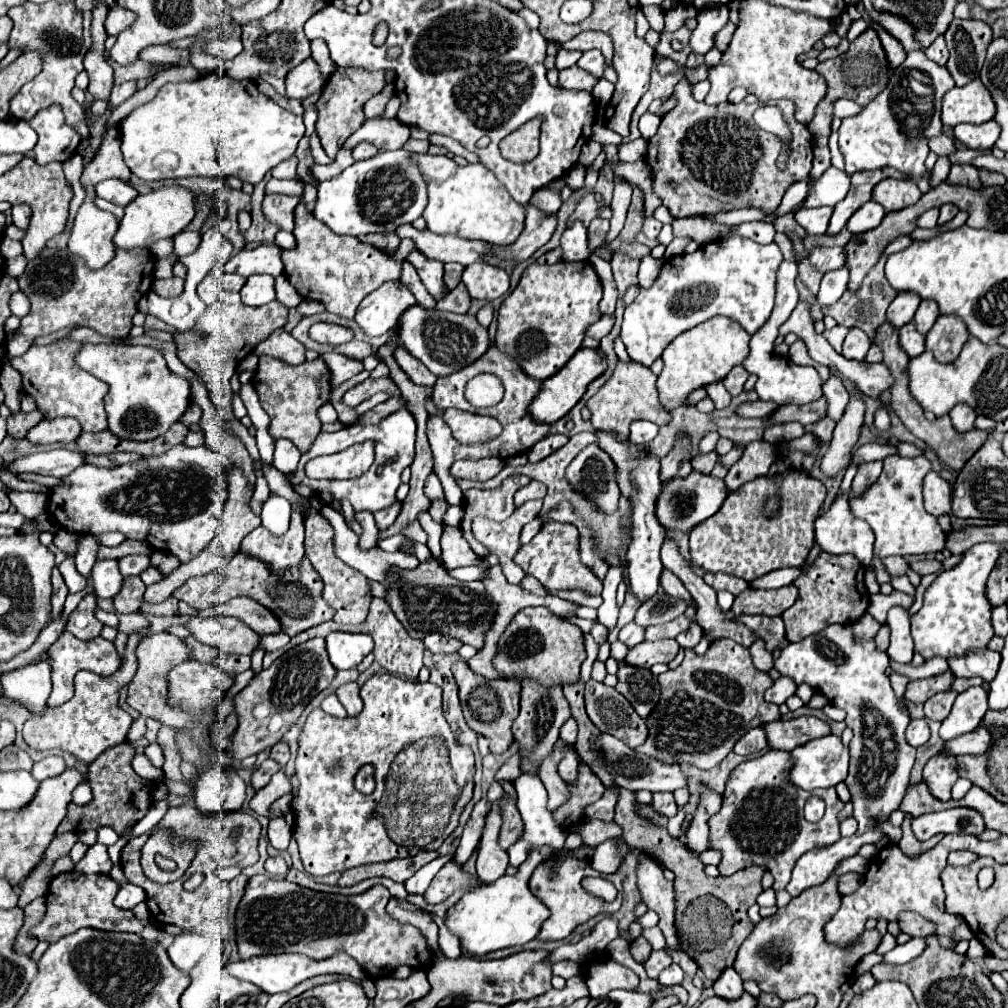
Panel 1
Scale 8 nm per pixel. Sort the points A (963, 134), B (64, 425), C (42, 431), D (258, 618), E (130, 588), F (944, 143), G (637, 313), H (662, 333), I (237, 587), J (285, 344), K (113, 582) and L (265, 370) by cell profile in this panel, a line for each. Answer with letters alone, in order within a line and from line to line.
A
B C
D
E
F
G H
I
J
K
L

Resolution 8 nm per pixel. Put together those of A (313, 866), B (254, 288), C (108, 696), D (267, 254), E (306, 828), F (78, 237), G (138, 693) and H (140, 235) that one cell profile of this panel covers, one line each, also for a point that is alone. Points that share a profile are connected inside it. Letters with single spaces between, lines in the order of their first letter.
A E
B
C
D
F
G
H

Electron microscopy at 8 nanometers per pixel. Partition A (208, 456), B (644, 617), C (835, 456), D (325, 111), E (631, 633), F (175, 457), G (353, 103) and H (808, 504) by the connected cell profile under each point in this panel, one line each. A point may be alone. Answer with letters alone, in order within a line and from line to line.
A F
B
C
D G
E
H

